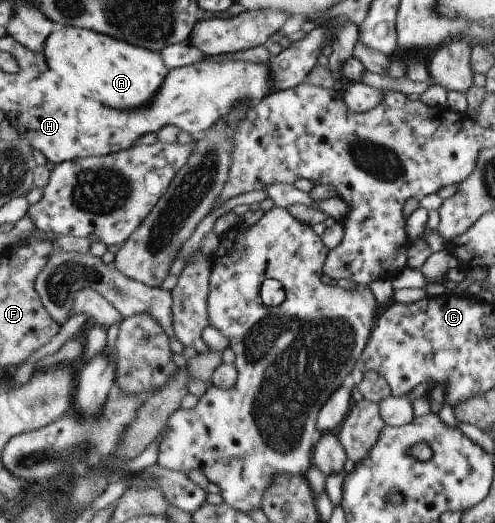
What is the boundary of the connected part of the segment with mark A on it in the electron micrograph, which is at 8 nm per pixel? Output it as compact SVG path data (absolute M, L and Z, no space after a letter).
M73 25L57 26L46 40L43 52L50 69L56 69L58 75L62 75L72 87L76 87L86 97L96 98L96 101L119 110L137 110L147 106L159 94L171 70L164 63L161 53L93 29Z

